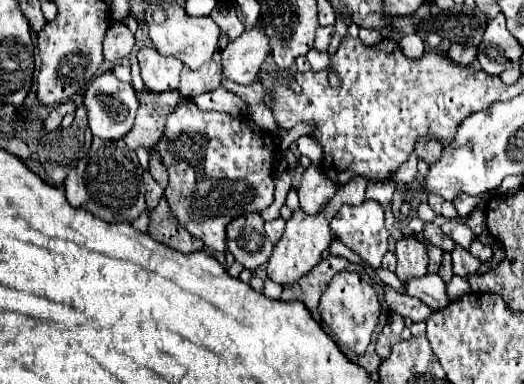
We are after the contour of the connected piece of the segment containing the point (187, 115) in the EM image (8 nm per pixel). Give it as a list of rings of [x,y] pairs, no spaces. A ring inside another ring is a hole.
[[[184,98],[180,102],[180,106],[168,116],[166,132],[160,138],[160,142],[156,144],[156,150],[164,154],[162,158],[166,160],[164,164],[168,166],[168,174],[170,174],[170,182],[168,182],[168,188],[166,188],[166,194],[164,196],[166,196],[168,204],[170,204],[170,210],[172,210],[174,218],[178,220],[178,224],[182,228],[186,228],[194,238],[202,240],[204,246],[206,246],[206,250],[210,250],[210,252],[224,252],[226,250],[226,224],[232,218],[236,218],[236,216],[240,216],[244,212],[262,212],[264,208],[268,208],[272,204],[272,200],[274,200],[274,166],[272,166],[272,160],[276,156],[276,148],[278,146],[274,144],[274,140],[266,132],[262,132],[254,122],[250,122],[248,118],[234,118],[230,114],[220,114],[220,112],[202,112],[202,110],[196,108],[194,102],[190,102],[188,98]]]

